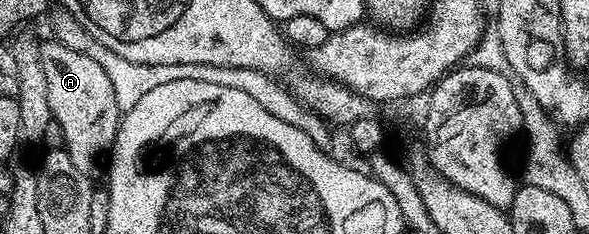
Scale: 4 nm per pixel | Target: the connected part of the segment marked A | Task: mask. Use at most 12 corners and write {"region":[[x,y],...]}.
{"region":[[57,41],[37,44],[50,118],[87,173],[113,148],[108,73]]}

